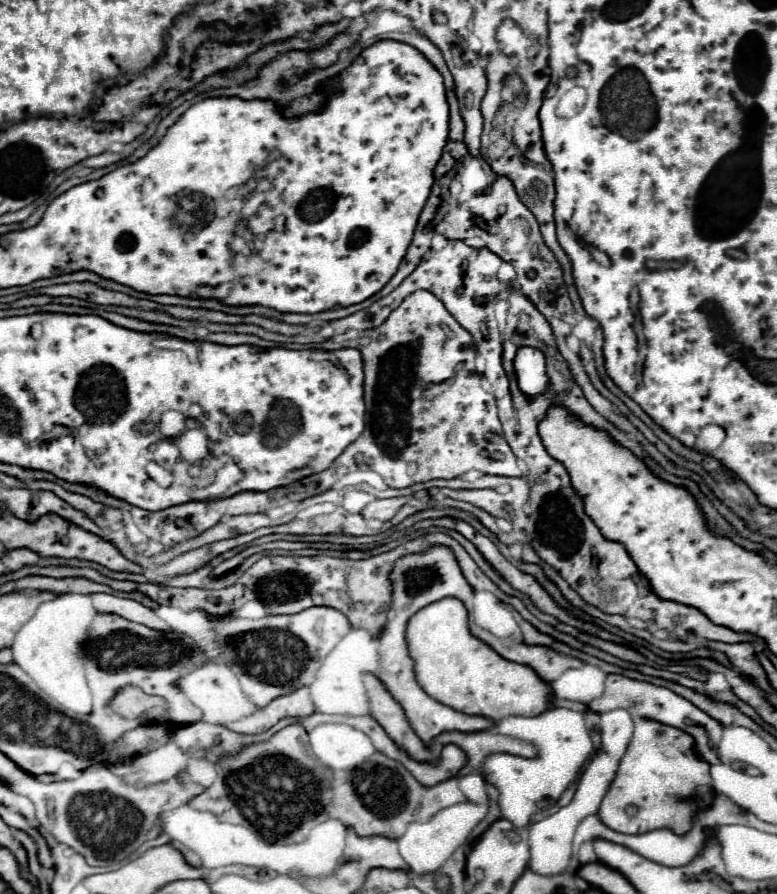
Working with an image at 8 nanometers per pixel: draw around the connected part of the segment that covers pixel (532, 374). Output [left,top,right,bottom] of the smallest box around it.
[513,346,549,400]

